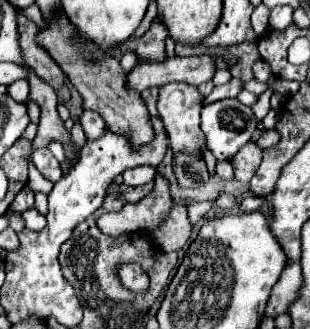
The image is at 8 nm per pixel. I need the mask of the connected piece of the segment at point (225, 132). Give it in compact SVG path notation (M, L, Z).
M221 99L201 109L201 131L217 161L229 161L251 139L257 119L237 99Z

